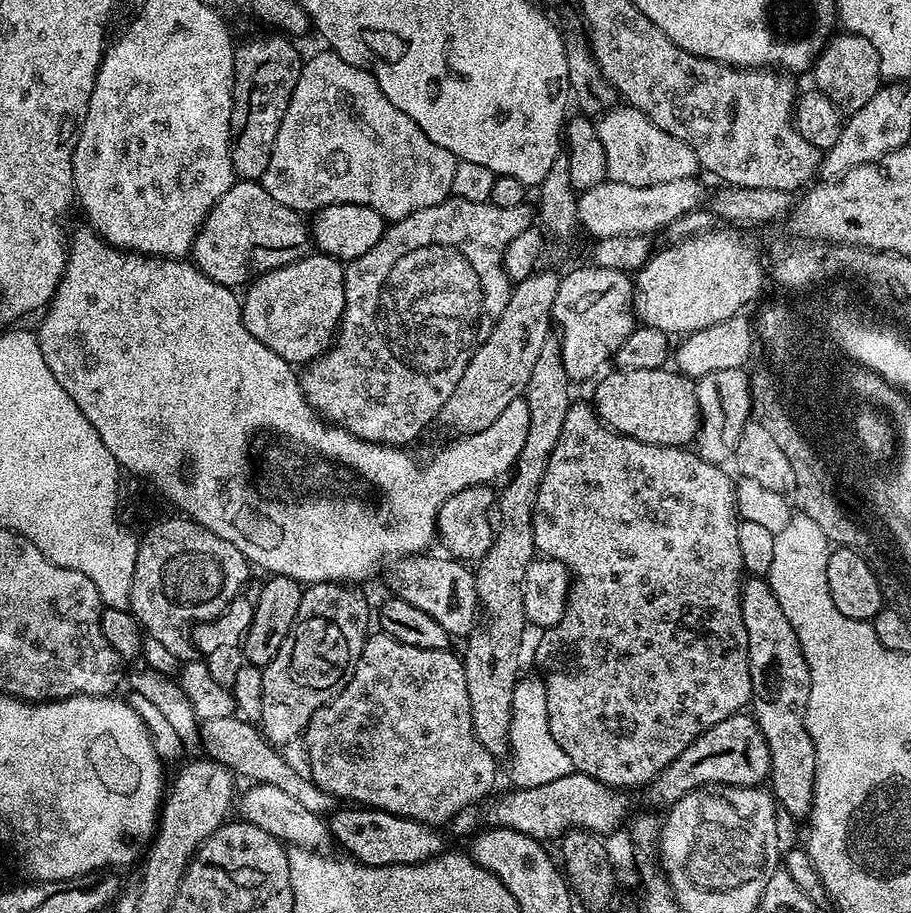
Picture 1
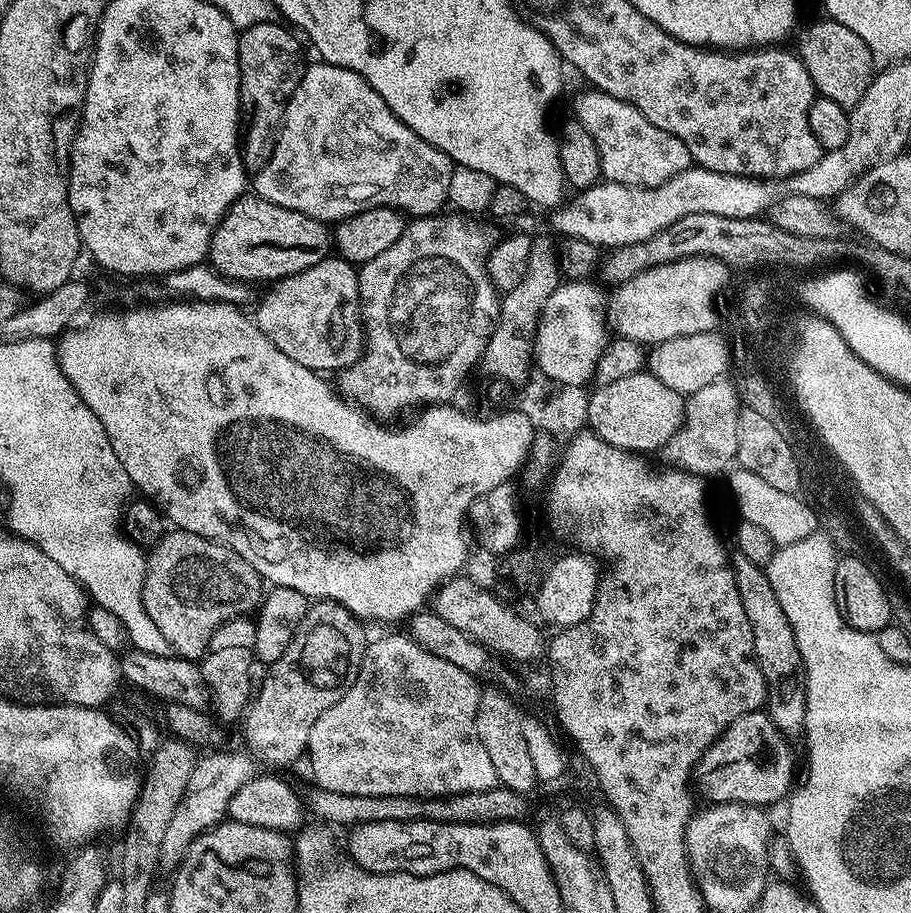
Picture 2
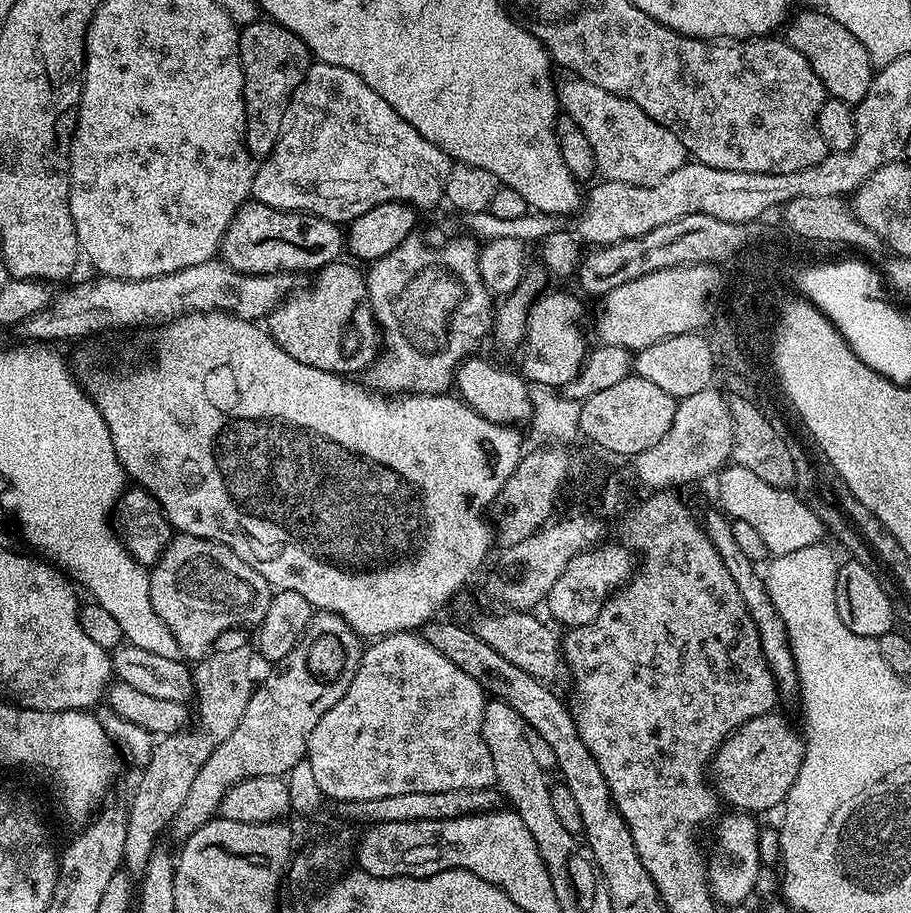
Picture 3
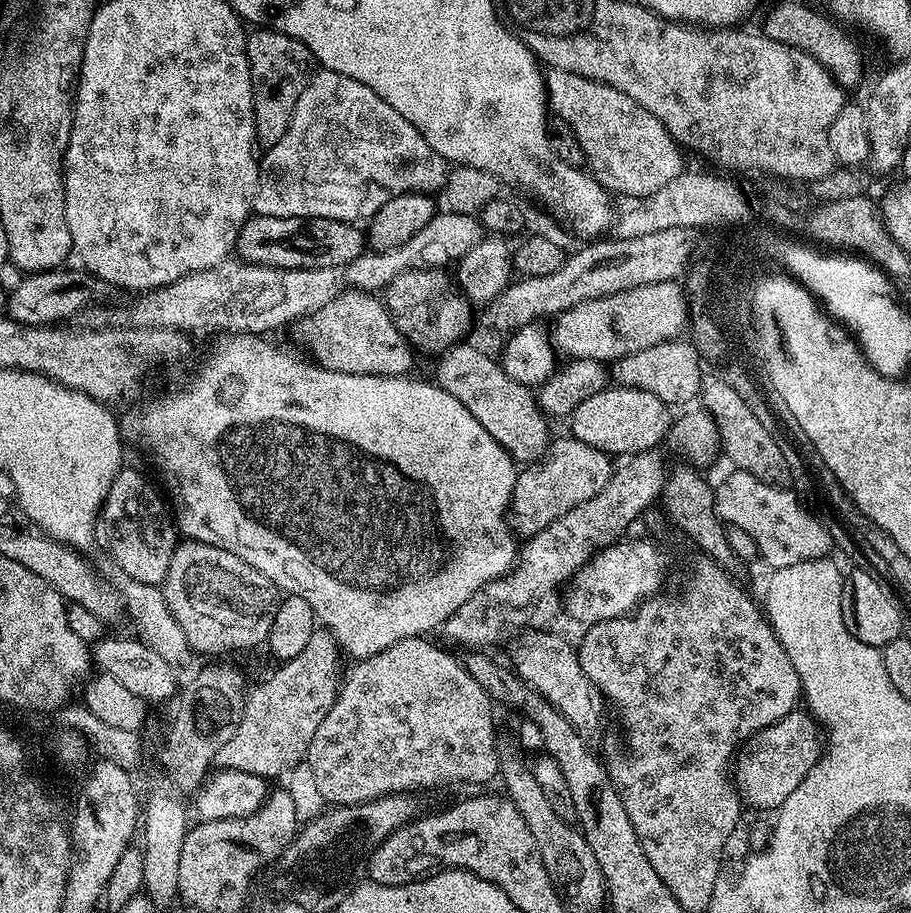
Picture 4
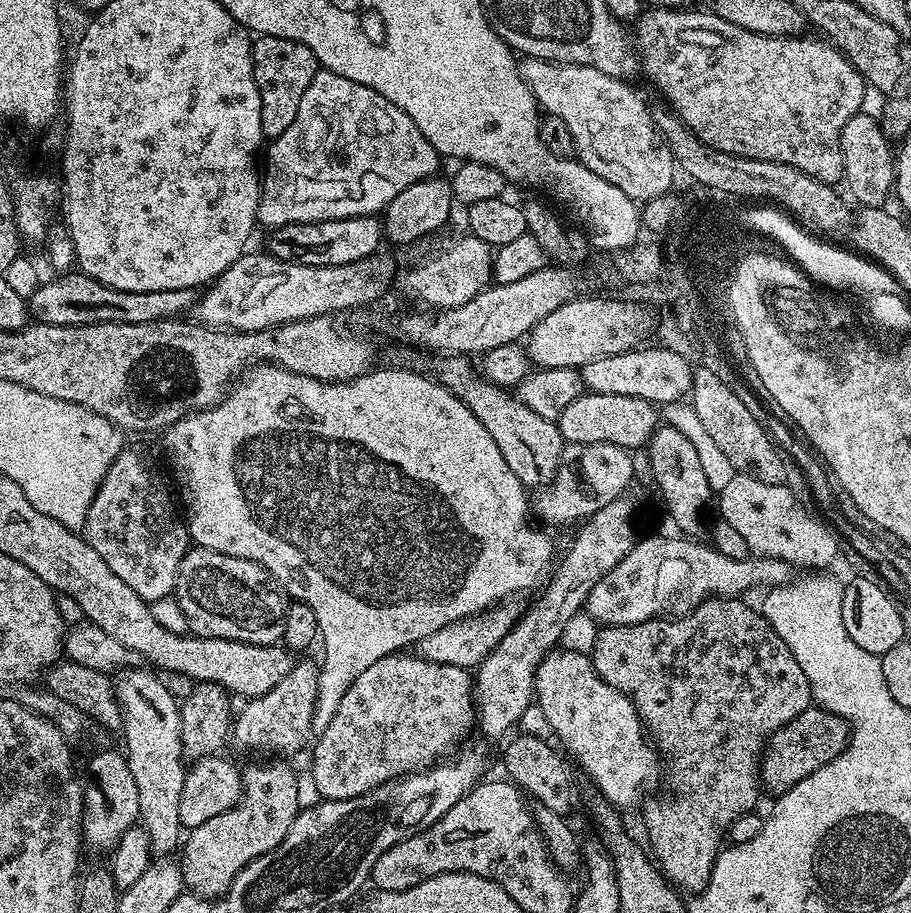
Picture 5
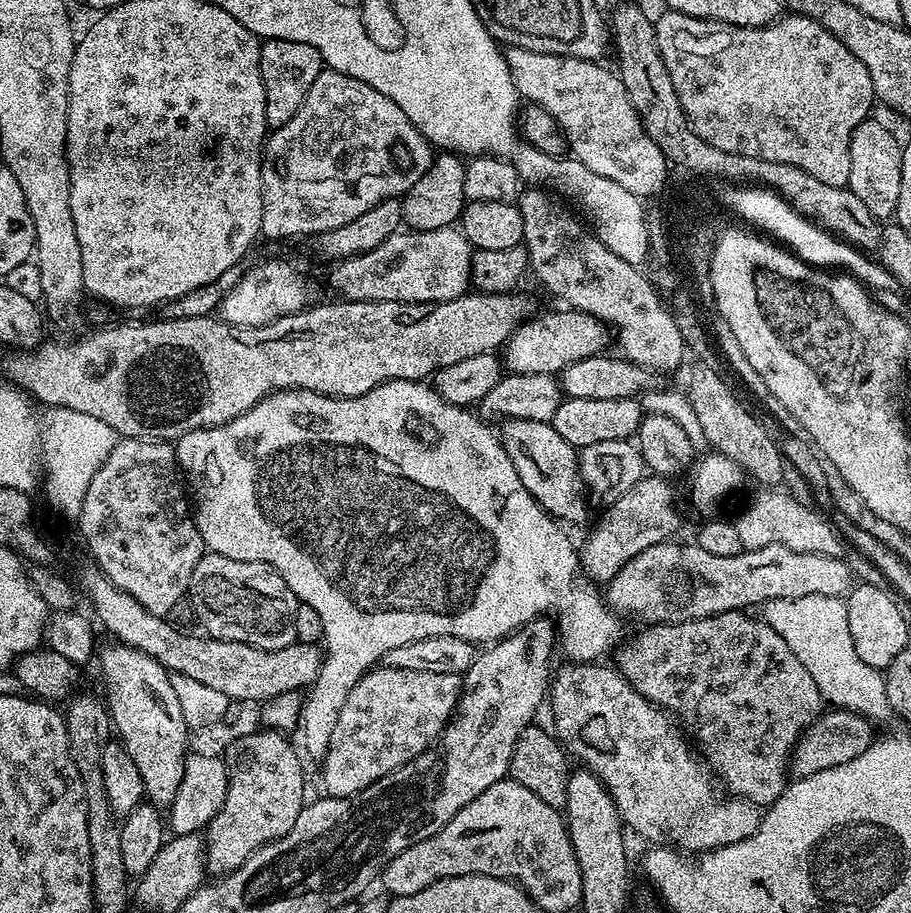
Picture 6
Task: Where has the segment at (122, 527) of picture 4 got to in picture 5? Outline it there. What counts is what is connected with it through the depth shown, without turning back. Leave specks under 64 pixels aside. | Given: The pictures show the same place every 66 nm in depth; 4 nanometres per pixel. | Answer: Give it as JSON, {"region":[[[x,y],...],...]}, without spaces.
{"region":[[[125,450],[118,454],[118,458],[114,458],[110,470],[106,470],[94,500],[90,502],[90,510],[82,529],[84,539],[90,546],[94,546],[94,550],[98,550],[102,562],[106,562],[106,566],[110,566],[110,570],[114,570],[114,574],[118,574],[118,578],[122,578],[122,582],[134,590],[134,594],[149,602],[175,593],[178,570],[190,547],[187,523],[181,513],[180,516],[176,513],[177,501],[174,496],[173,500],[171,494],[156,481],[147,462],[138,453]]]}

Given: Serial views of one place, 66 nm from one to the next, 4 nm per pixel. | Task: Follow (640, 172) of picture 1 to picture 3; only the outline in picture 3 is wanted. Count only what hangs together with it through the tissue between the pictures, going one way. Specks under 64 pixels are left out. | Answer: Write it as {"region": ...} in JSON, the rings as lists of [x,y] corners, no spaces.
{"region":[[[568,79],[572,80],[566,81],[565,84],[561,83],[558,88],[559,107],[563,115],[574,118],[582,134],[586,134],[587,140],[590,141],[590,150],[594,150],[597,173],[605,181],[626,183],[632,187],[652,187],[673,174],[689,159],[682,142],[678,142],[678,138],[674,138],[674,134],[670,134],[666,126],[654,122],[654,118],[650,118],[641,108],[634,106],[634,102],[618,94],[610,94],[610,90],[602,90],[602,86],[594,86],[585,80]]]}

